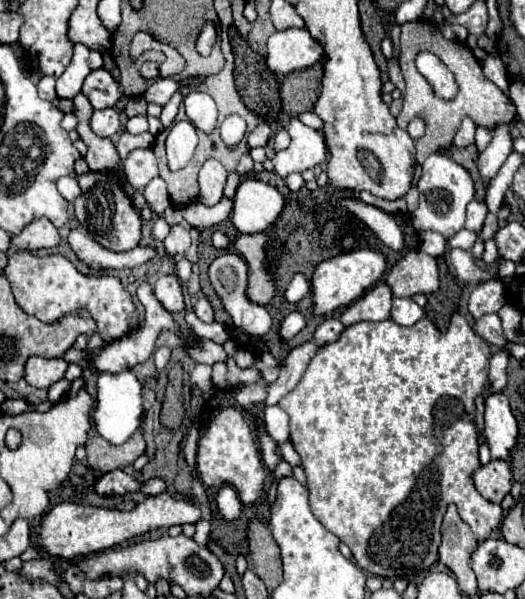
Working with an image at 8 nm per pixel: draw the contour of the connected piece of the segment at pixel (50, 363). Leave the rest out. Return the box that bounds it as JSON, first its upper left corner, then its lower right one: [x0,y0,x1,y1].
[26,356,66,388]

